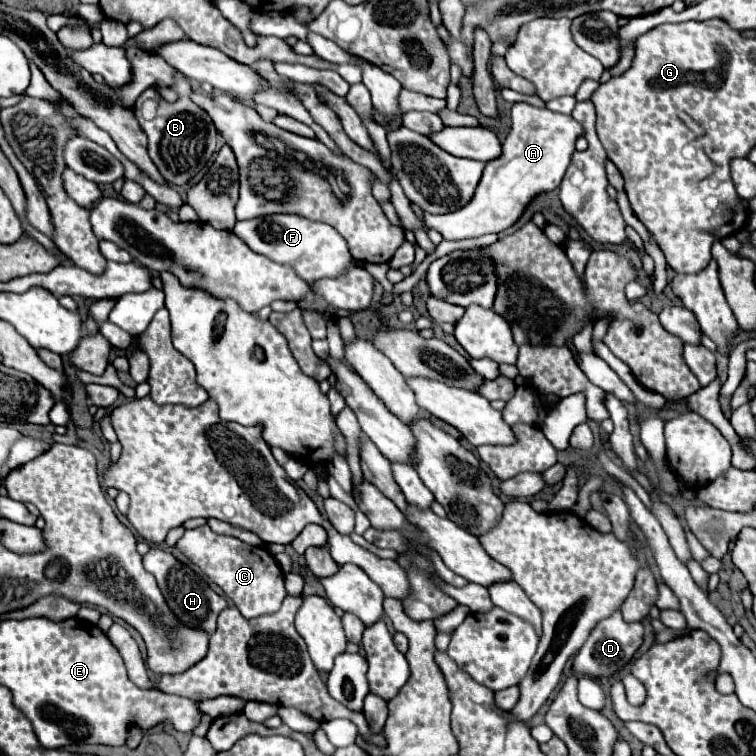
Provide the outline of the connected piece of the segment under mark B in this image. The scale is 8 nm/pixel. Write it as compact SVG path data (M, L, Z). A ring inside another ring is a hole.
M176 71L174 85L170 89L178 93L176 101L166 101L156 87L150 87L140 93L132 111L142 131L148 135L148 153L158 171L162 173L162 177L170 185L186 185L198 171L206 167L208 159L216 151L218 131L214 129L210 115L202 107L194 105L194 101L190 101L192 87L186 75Z

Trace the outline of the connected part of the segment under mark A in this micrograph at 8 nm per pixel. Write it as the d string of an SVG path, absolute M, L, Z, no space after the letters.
M514 103L512 131L502 145L502 157L486 163L478 189L470 199L470 205L464 205L462 209L444 215L424 213L424 225L428 229L436 229L446 241L470 239L508 229L522 215L524 207L534 195L552 191L560 185L574 153L574 143L582 133L584 131L580 123L576 123L572 115L538 109L528 103Z

